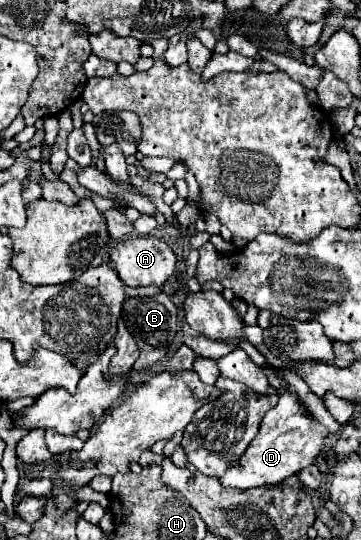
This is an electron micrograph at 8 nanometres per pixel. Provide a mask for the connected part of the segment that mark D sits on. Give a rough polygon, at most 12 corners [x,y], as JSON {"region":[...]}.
{"region":[[294,390],[266,412],[228,488],[278,484],[314,464],[328,428]]}

